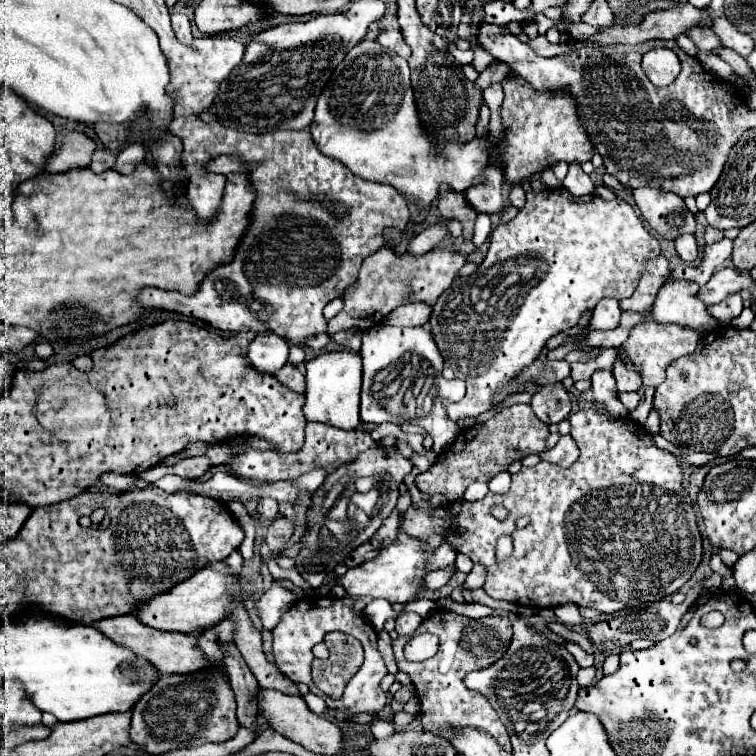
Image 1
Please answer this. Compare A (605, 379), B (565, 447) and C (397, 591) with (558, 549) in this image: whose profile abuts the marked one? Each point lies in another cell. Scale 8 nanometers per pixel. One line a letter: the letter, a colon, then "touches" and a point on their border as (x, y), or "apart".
A: touches (608, 413)
B: touches (575, 460)
C: touches (418, 538)

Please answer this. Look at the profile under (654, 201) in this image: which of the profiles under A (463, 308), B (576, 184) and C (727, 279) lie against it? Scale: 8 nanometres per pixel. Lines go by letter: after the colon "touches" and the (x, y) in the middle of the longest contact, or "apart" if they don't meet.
A: touches (654, 233)
B: apart
C: apart

